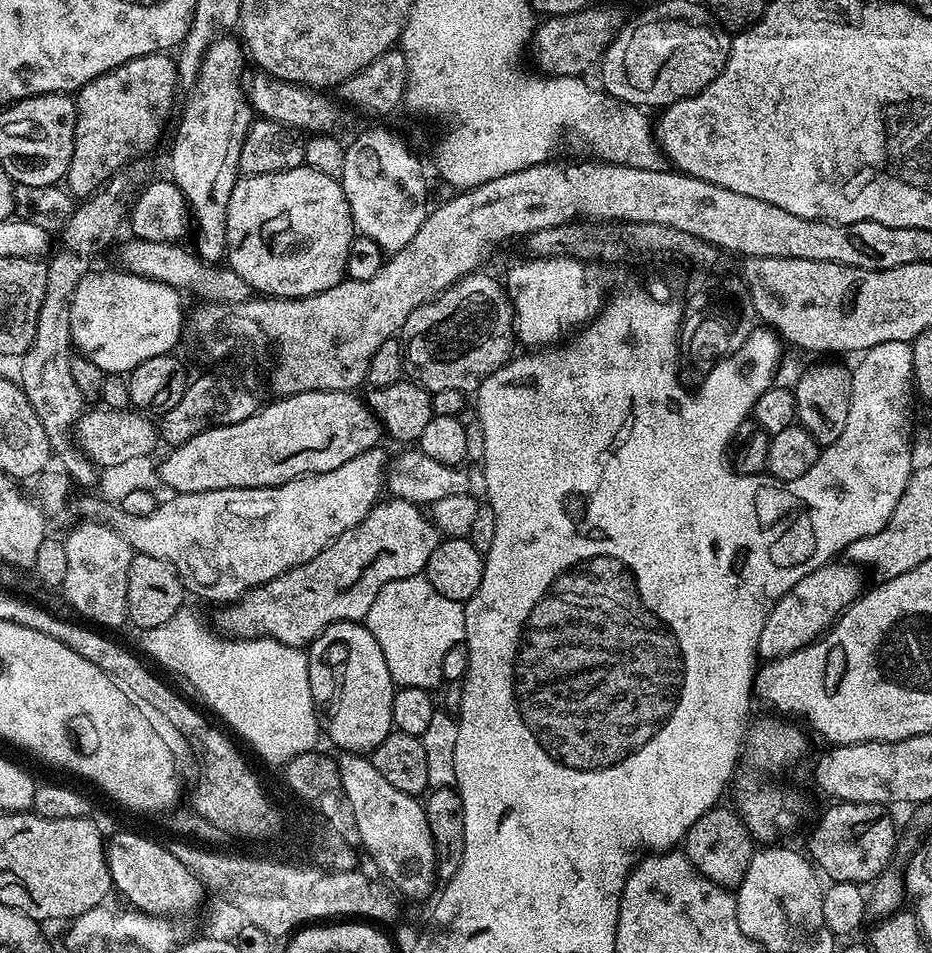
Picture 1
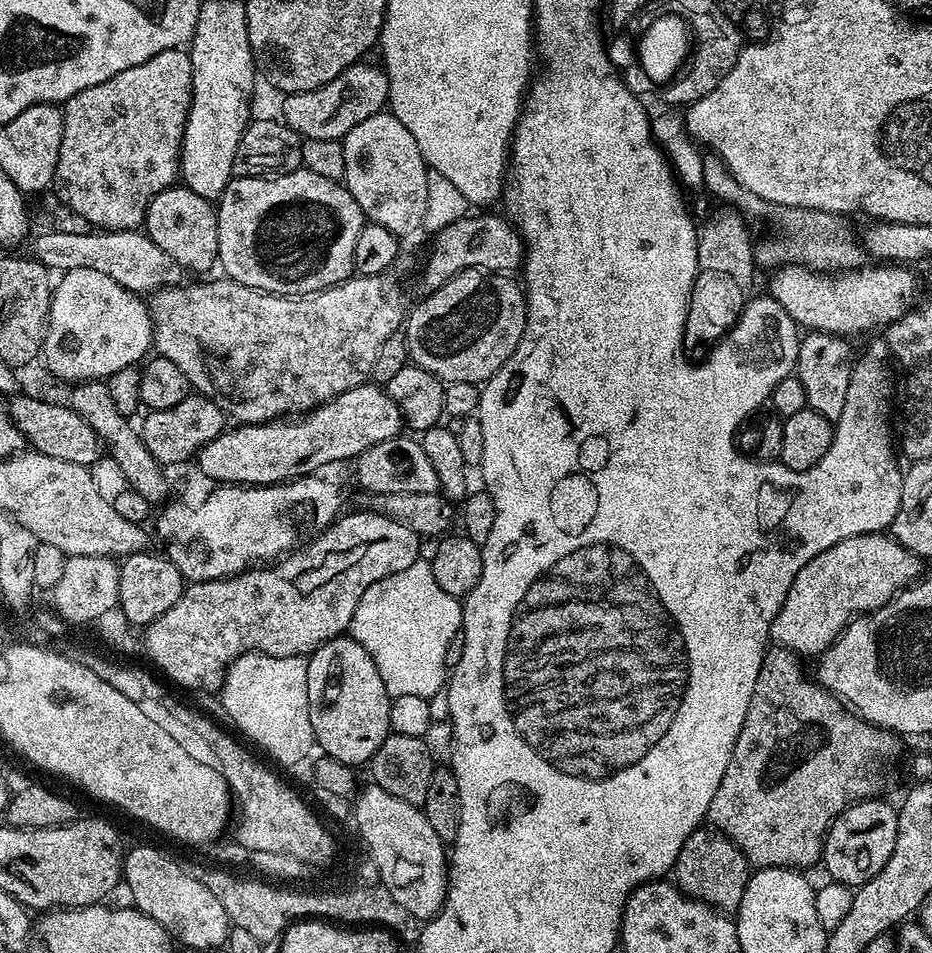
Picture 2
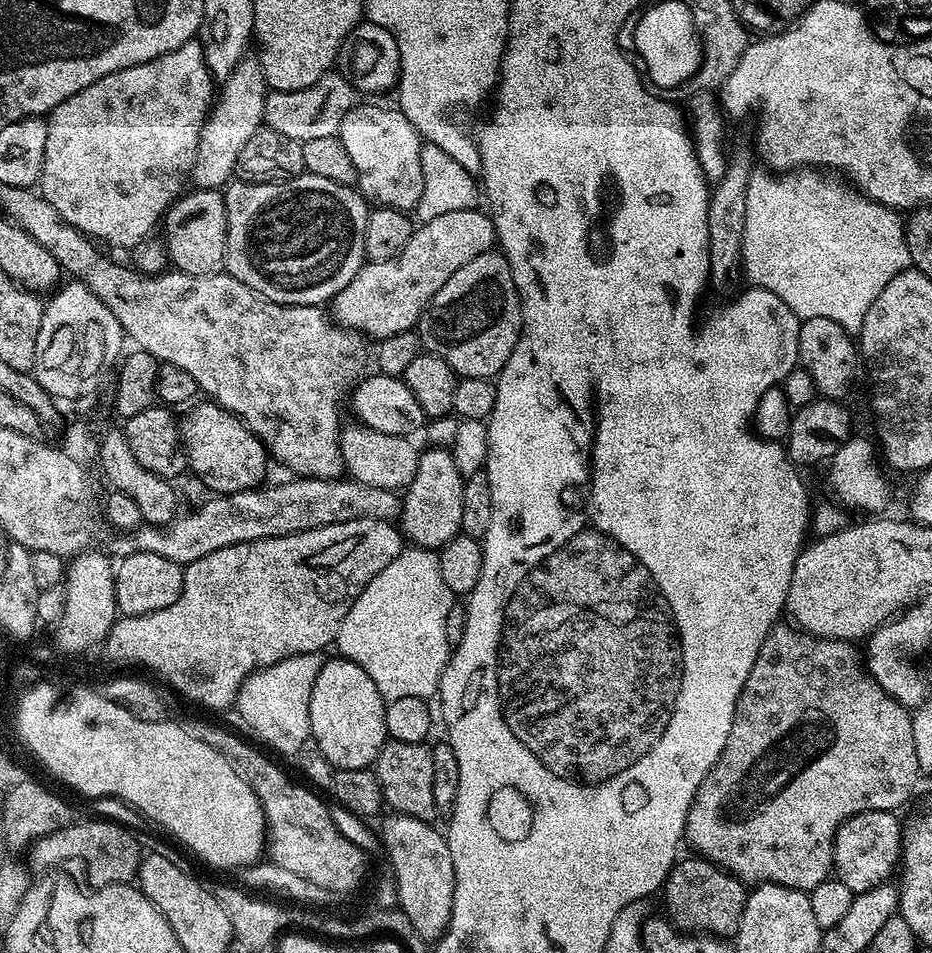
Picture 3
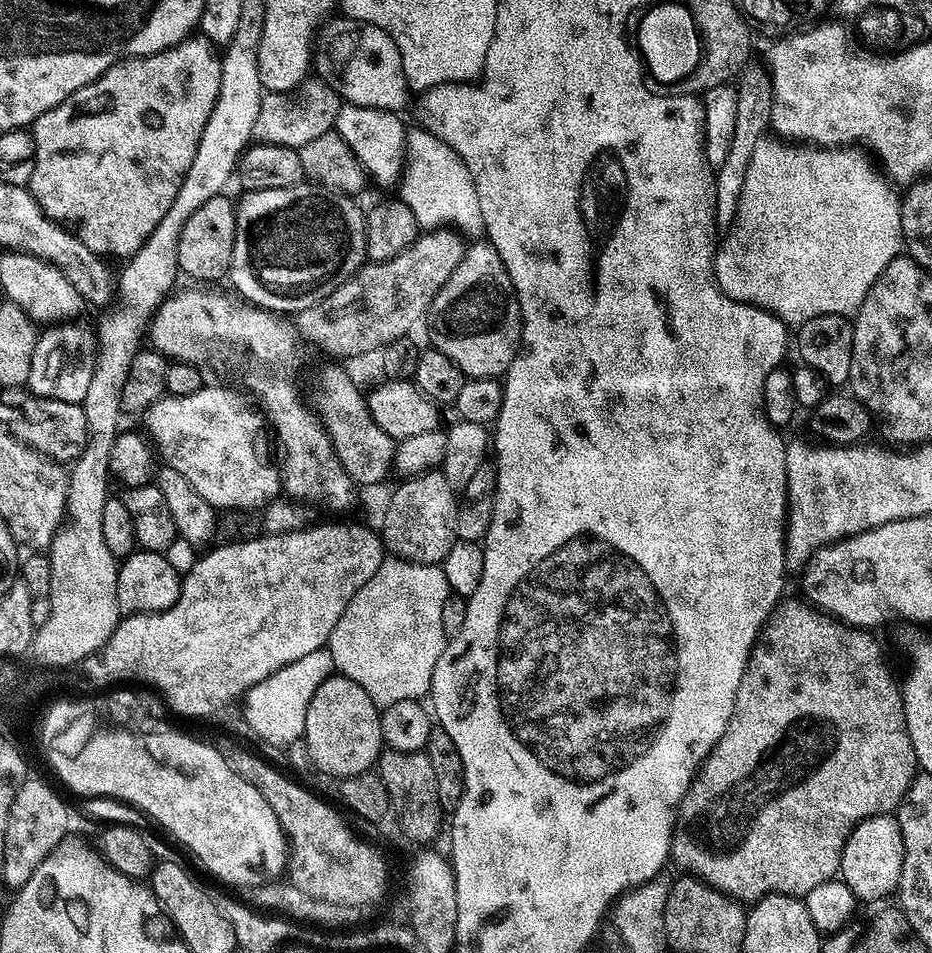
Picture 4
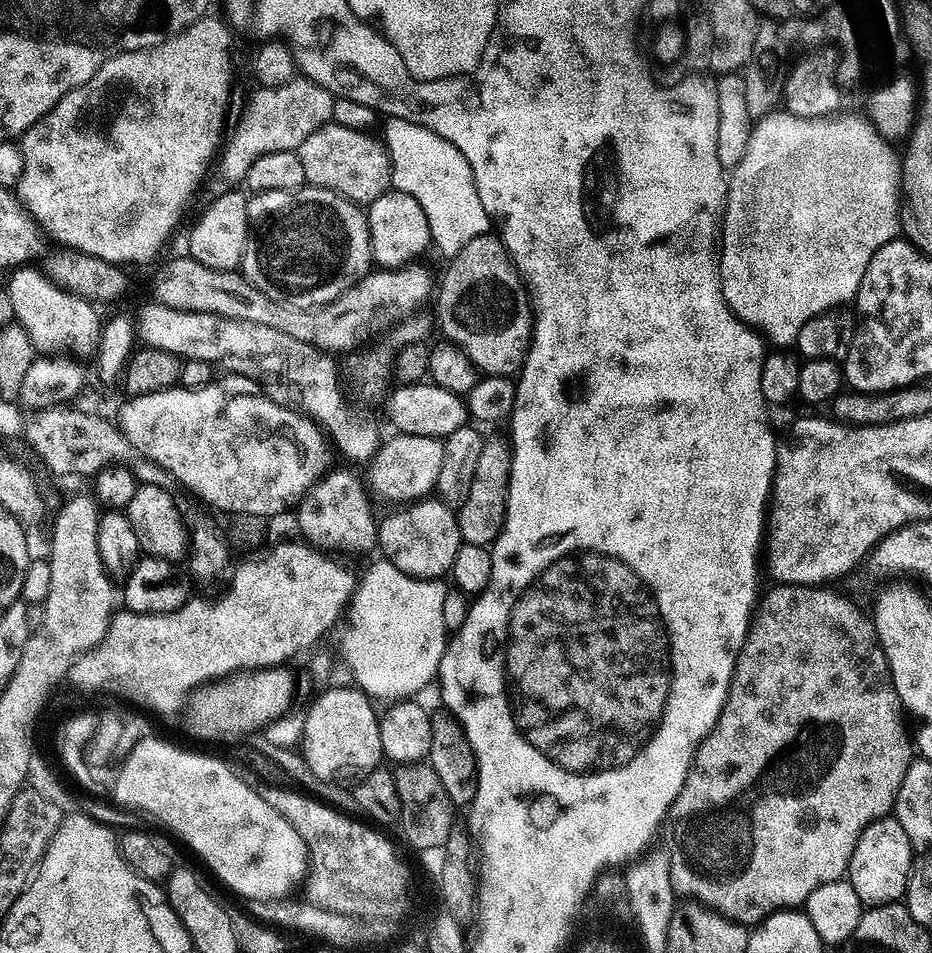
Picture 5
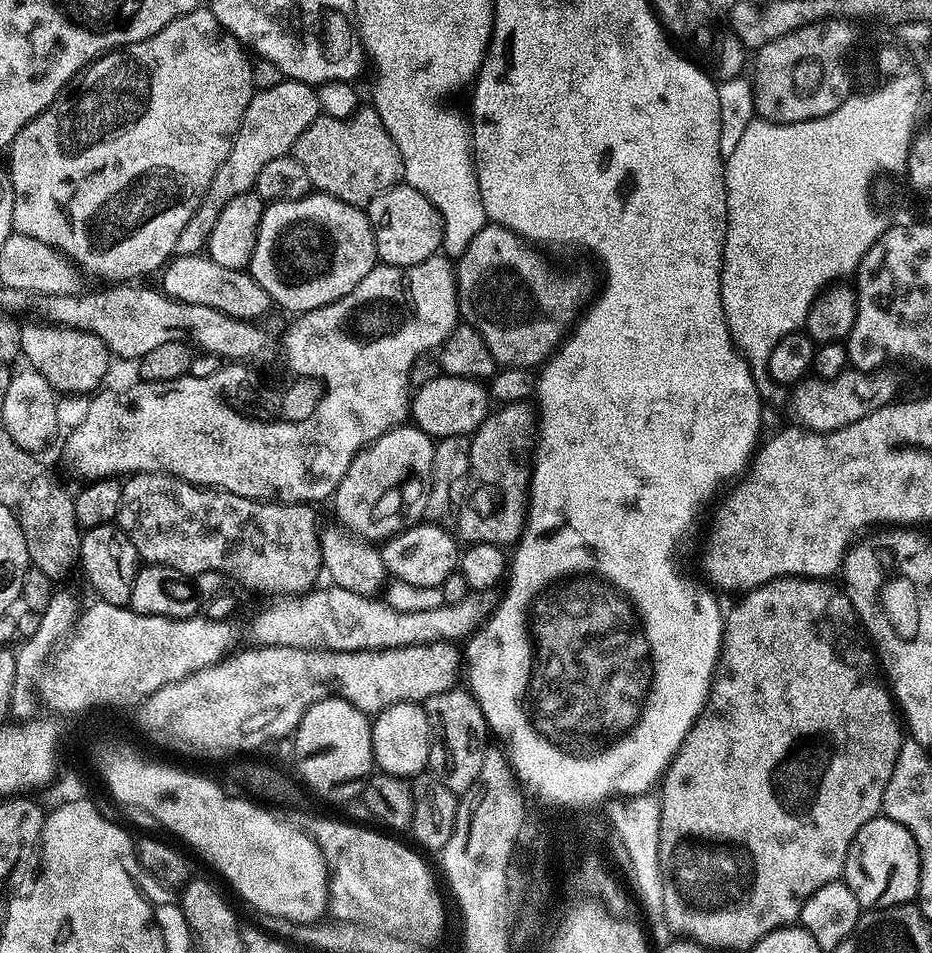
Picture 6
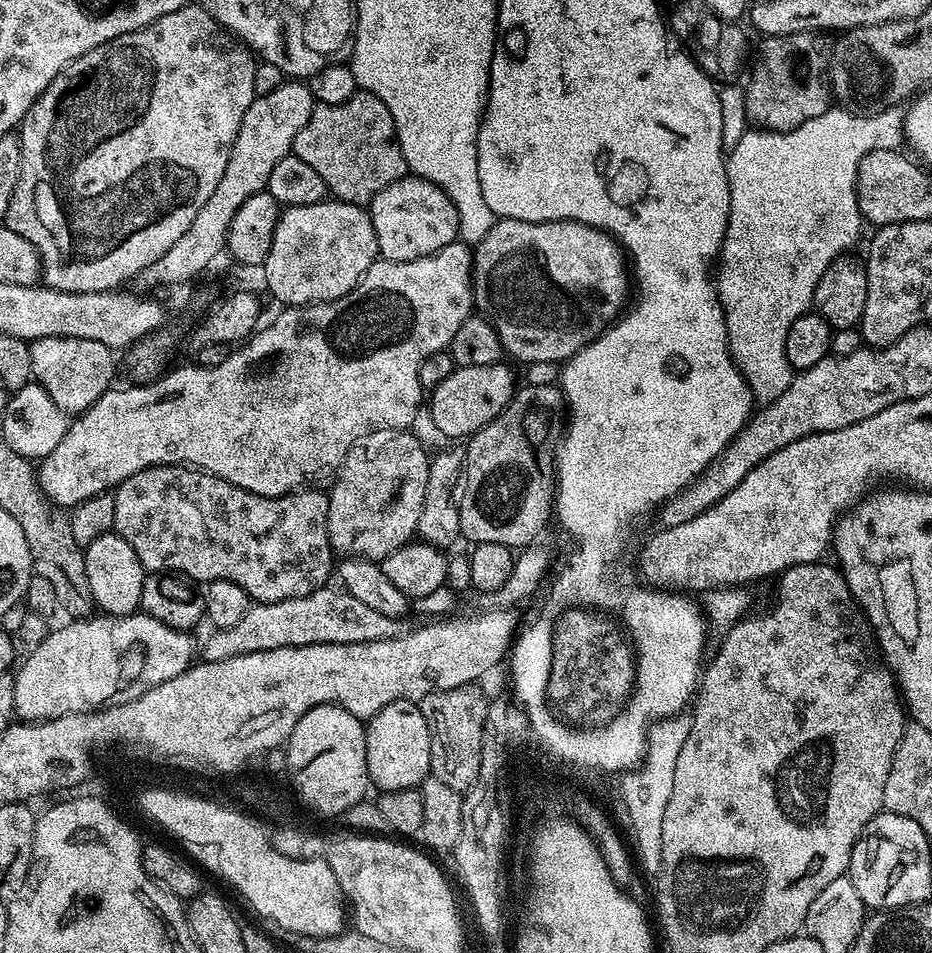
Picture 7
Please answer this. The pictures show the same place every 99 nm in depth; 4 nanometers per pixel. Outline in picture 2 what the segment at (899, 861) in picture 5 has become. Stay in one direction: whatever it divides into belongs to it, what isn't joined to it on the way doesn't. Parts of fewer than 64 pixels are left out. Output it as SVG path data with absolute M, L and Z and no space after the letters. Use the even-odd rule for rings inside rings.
M873 798L871 800L860 800L857 804L852 804L842 814L836 816L836 820L828 828L828 833L824 835L824 855L822 857L822 868L829 872L831 879L837 884L847 884L849 886L859 886L870 882L874 874L886 866L890 854L894 854L894 838L898 838L898 818L897 809L892 808L884 801L884 798Z

